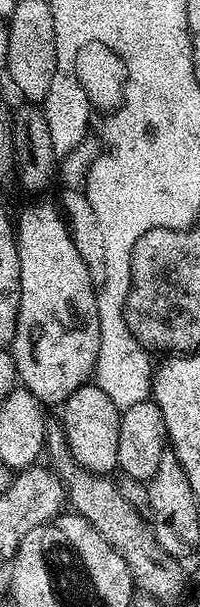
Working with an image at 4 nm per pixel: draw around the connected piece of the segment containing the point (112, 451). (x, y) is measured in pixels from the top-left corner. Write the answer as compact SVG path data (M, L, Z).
M86 385L75 389L71 397L65 400L63 404L65 410L65 419L63 426L65 436L69 441L69 448L73 455L88 471L94 471L97 475L108 476L109 471L118 470L117 454L119 453L119 425L121 424L121 411L95 385Z

